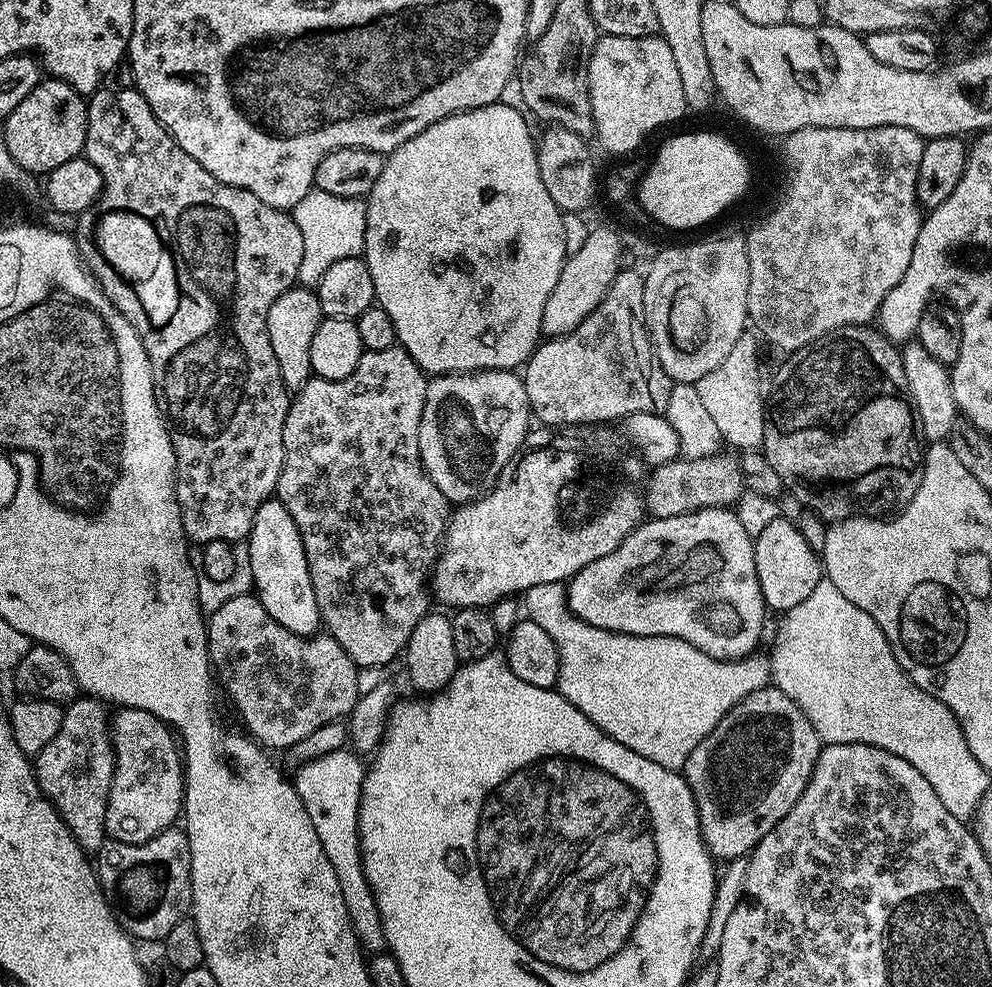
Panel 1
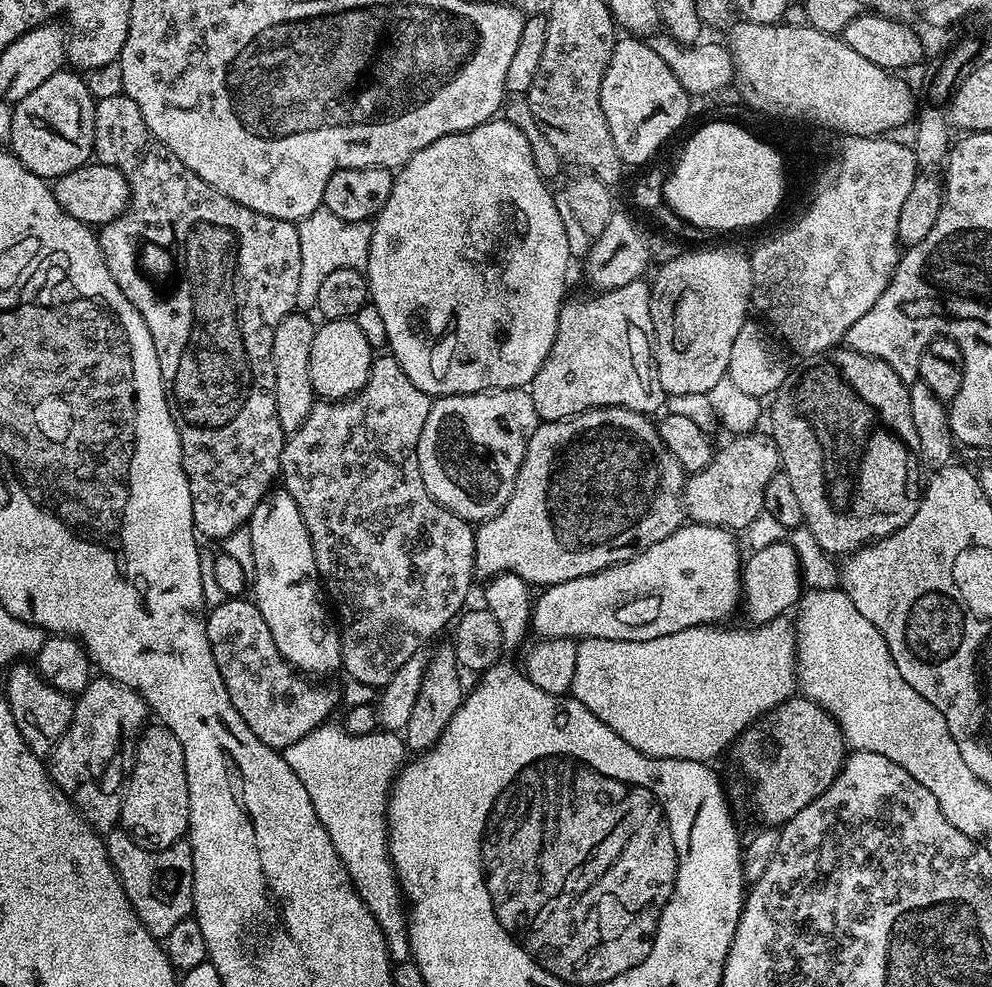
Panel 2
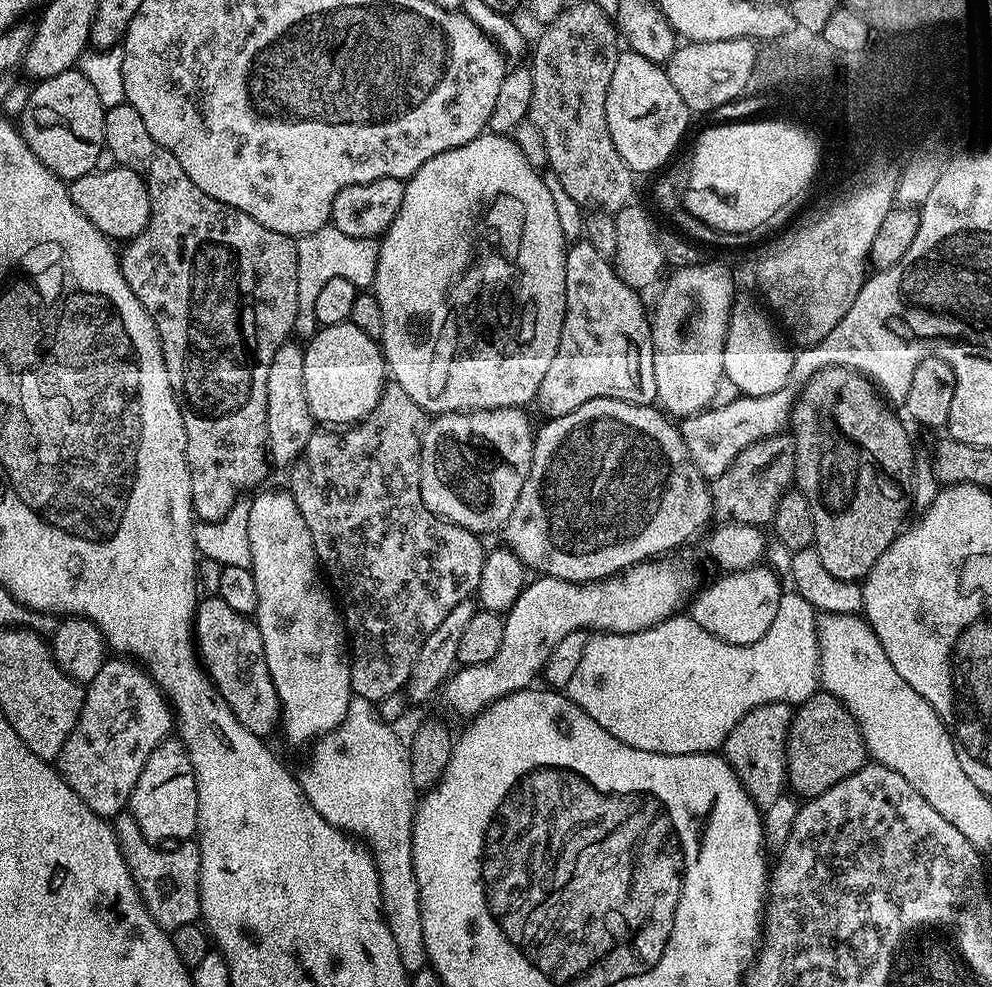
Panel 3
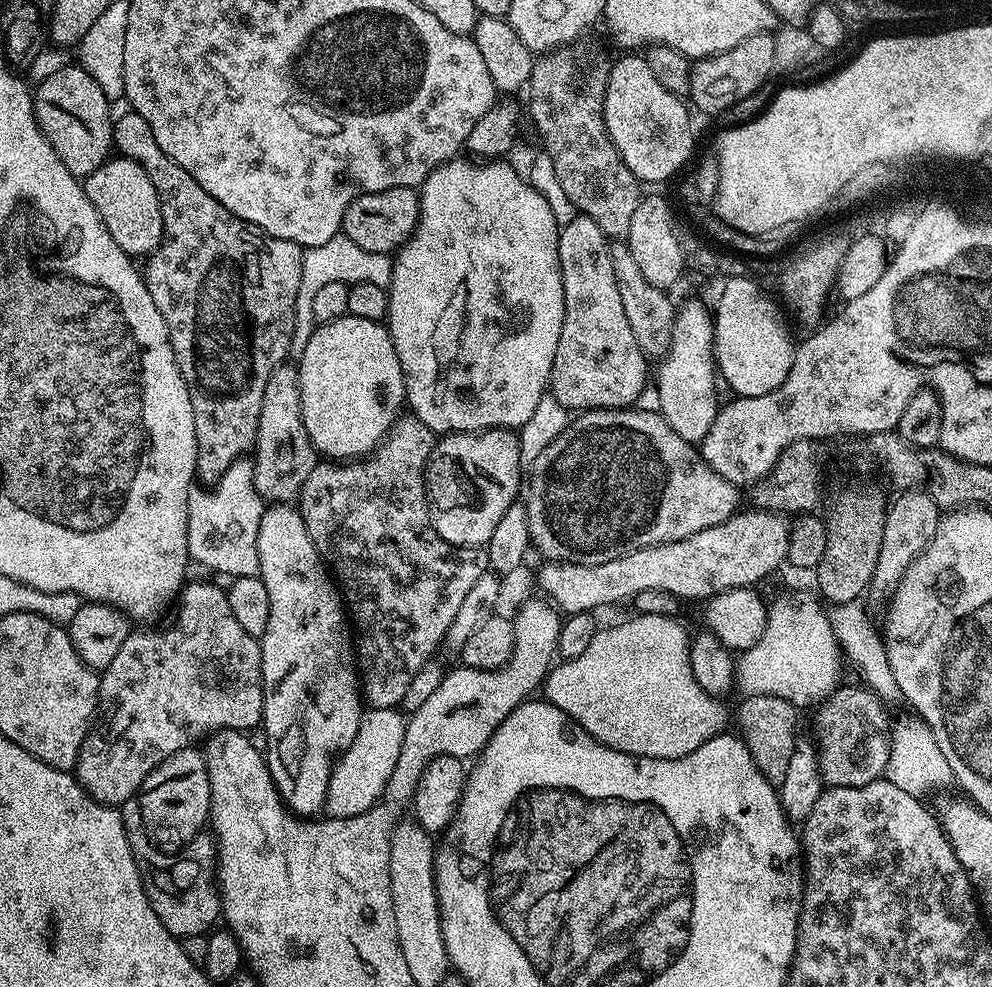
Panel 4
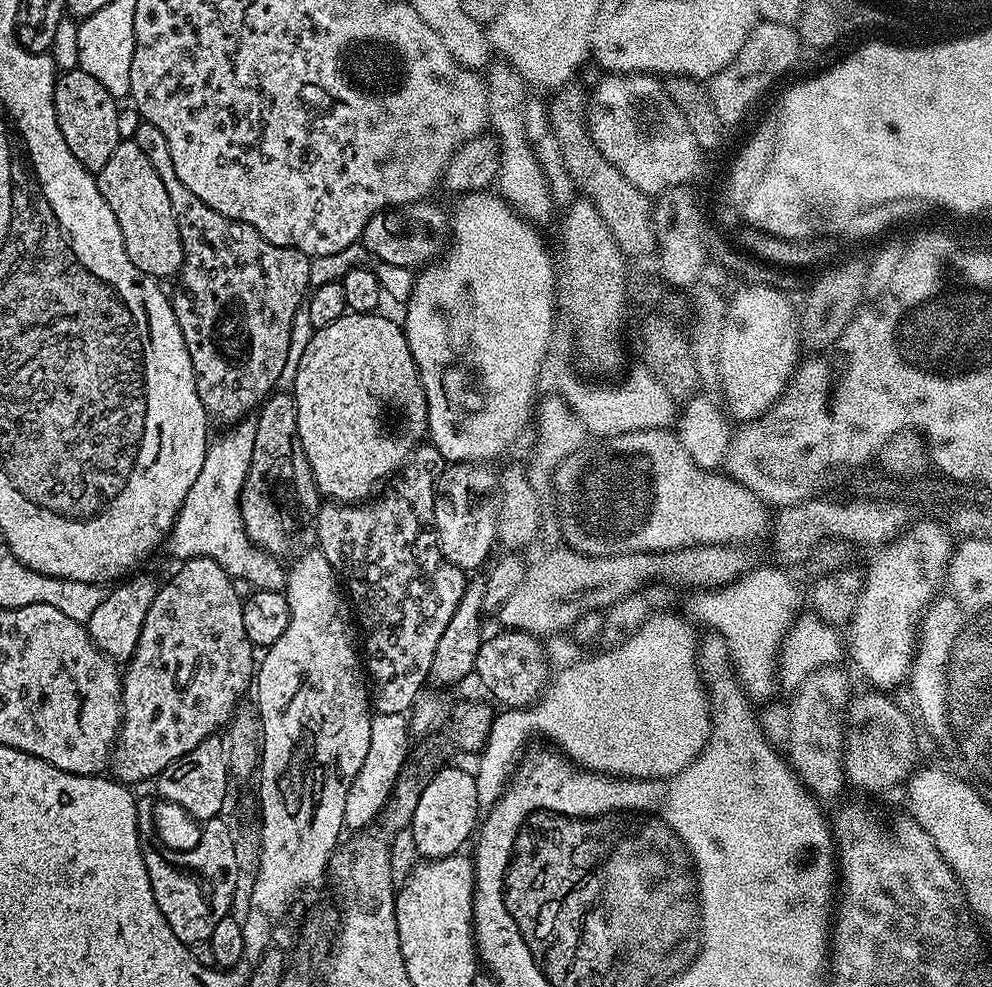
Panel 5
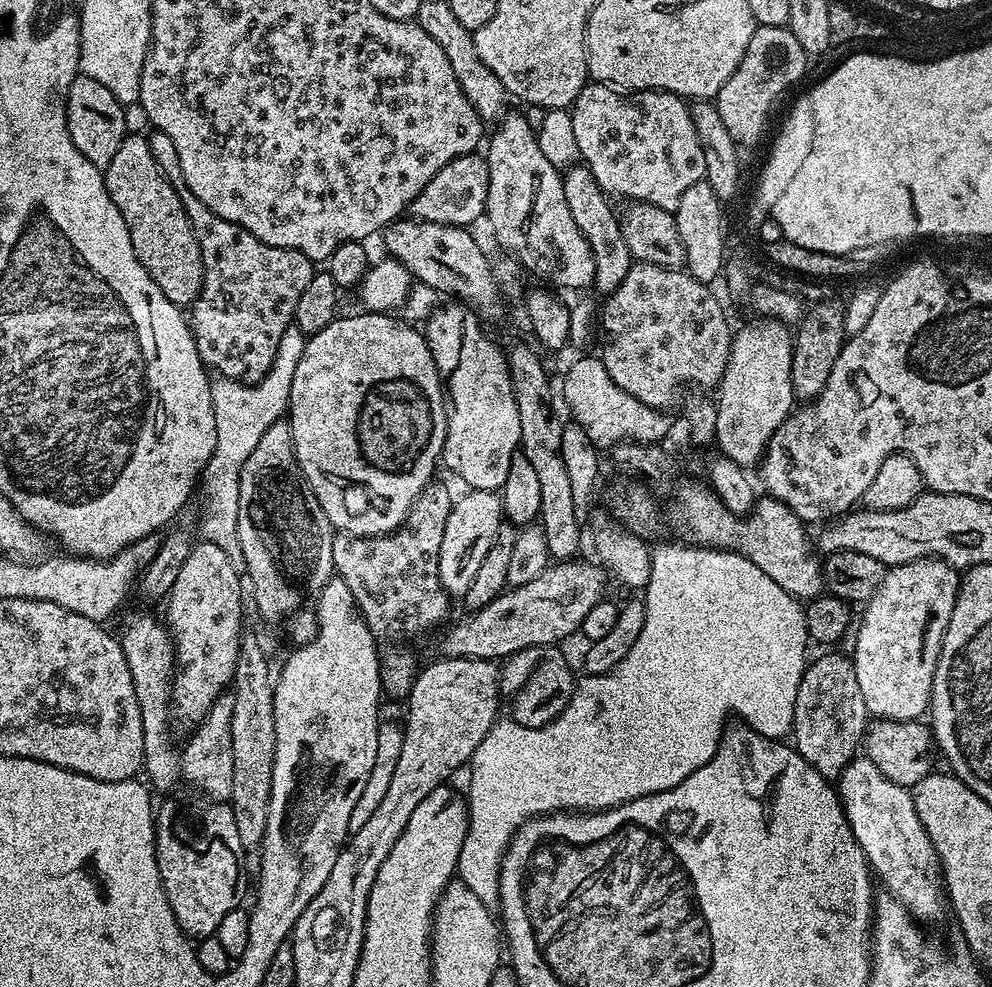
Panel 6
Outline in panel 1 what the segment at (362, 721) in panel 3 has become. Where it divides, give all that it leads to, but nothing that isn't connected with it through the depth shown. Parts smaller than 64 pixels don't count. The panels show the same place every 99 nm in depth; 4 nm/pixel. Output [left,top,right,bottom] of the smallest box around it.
[294,750,387,953]

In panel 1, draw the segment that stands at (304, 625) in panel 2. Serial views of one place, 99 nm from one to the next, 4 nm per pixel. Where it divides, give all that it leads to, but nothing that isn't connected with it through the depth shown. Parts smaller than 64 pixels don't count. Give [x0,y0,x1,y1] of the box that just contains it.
[246,498,322,637]

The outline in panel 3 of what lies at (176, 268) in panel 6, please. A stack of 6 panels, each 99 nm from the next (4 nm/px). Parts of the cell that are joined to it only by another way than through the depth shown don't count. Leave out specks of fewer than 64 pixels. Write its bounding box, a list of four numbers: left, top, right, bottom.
[68,166,152,242]

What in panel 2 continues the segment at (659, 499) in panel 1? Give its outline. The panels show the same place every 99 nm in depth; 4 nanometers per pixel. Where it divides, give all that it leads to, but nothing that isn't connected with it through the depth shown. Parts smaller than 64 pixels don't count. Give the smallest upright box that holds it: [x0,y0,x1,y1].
[684,431,781,530]

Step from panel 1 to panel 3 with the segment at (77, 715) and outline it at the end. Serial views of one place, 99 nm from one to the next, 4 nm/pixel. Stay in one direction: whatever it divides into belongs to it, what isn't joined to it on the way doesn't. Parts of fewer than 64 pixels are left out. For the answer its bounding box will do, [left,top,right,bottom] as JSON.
[58,658,174,818]

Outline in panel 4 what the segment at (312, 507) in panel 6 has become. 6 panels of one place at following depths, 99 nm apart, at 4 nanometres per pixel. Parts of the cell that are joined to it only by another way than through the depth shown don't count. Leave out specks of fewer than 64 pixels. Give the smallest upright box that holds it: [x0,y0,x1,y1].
[253,362,317,505]

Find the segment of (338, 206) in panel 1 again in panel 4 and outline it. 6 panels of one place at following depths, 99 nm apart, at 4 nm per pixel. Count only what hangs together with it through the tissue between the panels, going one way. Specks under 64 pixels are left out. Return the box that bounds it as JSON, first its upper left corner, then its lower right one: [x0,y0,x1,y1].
[292,235,394,358]

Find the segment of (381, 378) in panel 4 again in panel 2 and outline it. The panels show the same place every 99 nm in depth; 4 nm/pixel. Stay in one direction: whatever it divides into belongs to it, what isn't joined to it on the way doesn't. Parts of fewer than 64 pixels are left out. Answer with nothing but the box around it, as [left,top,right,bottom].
[310,319,374,401]

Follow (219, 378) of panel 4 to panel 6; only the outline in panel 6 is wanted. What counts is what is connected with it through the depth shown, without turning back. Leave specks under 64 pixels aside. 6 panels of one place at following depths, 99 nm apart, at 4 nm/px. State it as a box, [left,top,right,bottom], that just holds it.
[147,130,314,385]

